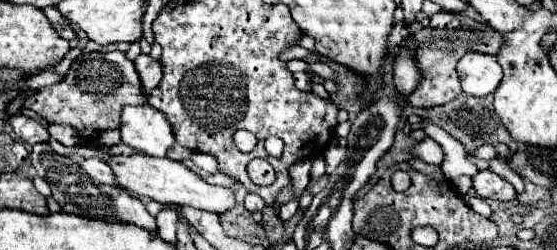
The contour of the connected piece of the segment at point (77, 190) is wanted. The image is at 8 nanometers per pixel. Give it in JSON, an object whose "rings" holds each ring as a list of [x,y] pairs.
{"rings":[[[48,143],[34,145],[30,159],[32,159],[32,165],[38,171],[38,175],[50,183],[52,197],[60,203],[62,211],[84,215],[84,217],[94,217],[94,219],[100,217],[102,221],[122,221],[122,223],[138,225],[150,233],[158,231],[156,219],[146,211],[144,203],[138,197],[132,197],[130,193],[126,193],[124,189],[120,189],[116,185],[94,185],[90,181],[90,177],[84,175],[84,171],[80,169],[78,163],[72,163],[64,155],[56,155]]]}

